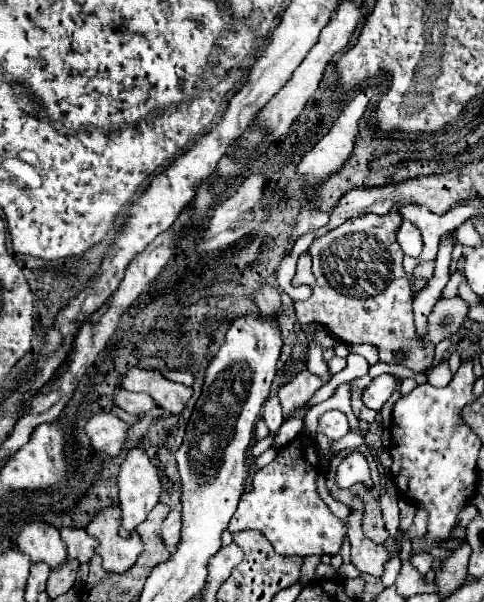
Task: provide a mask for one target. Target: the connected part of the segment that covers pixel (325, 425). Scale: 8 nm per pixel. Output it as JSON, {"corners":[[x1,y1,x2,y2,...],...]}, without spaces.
{"corners":[[331,409,327,413,323,413,319,417,319,427,317,431,321,431,327,439,339,439,343,437,347,431,349,431,349,423,347,423,347,417,345,413,337,411,337,409]]}

